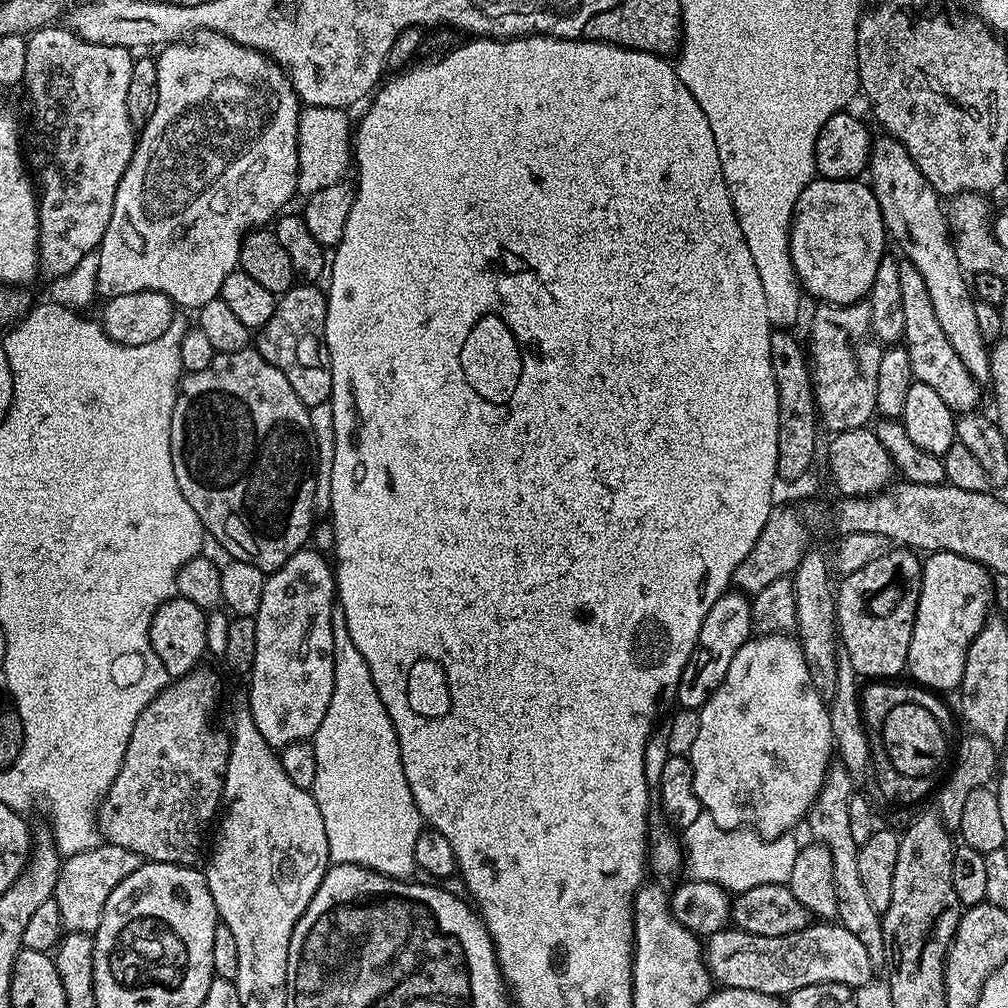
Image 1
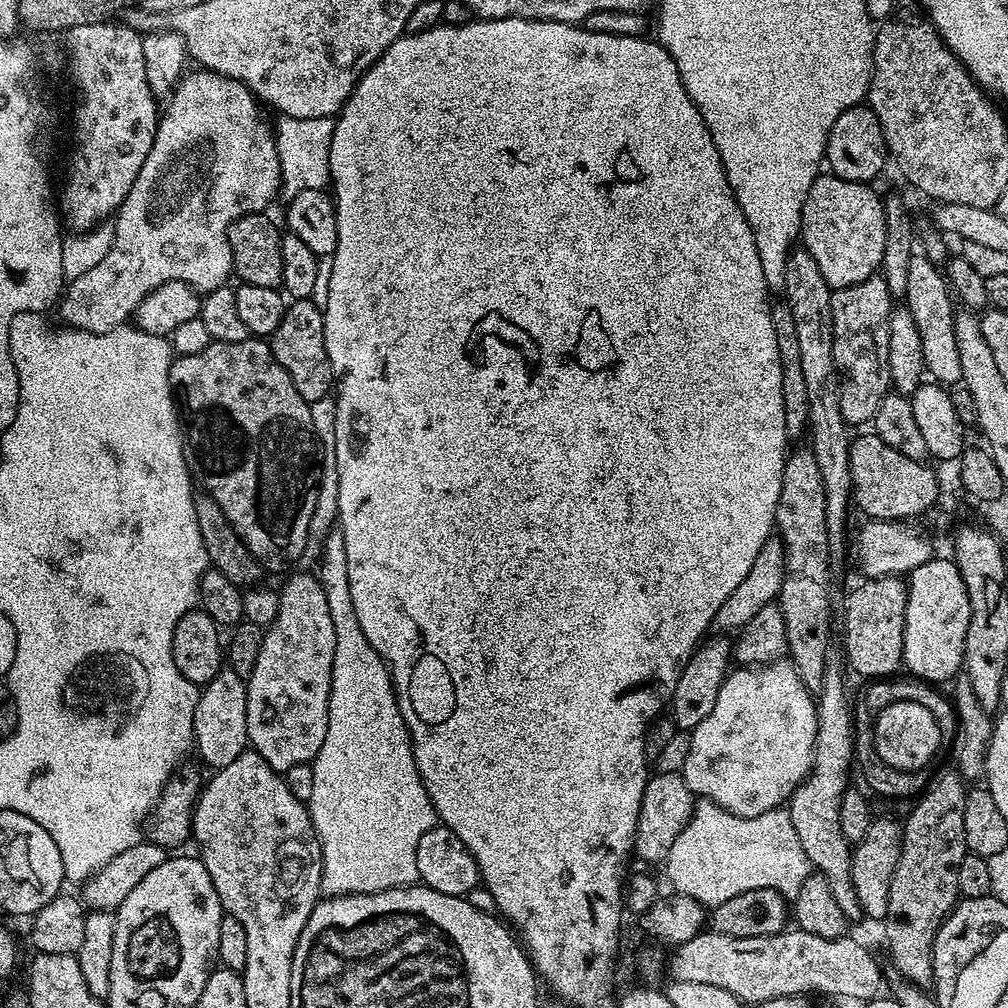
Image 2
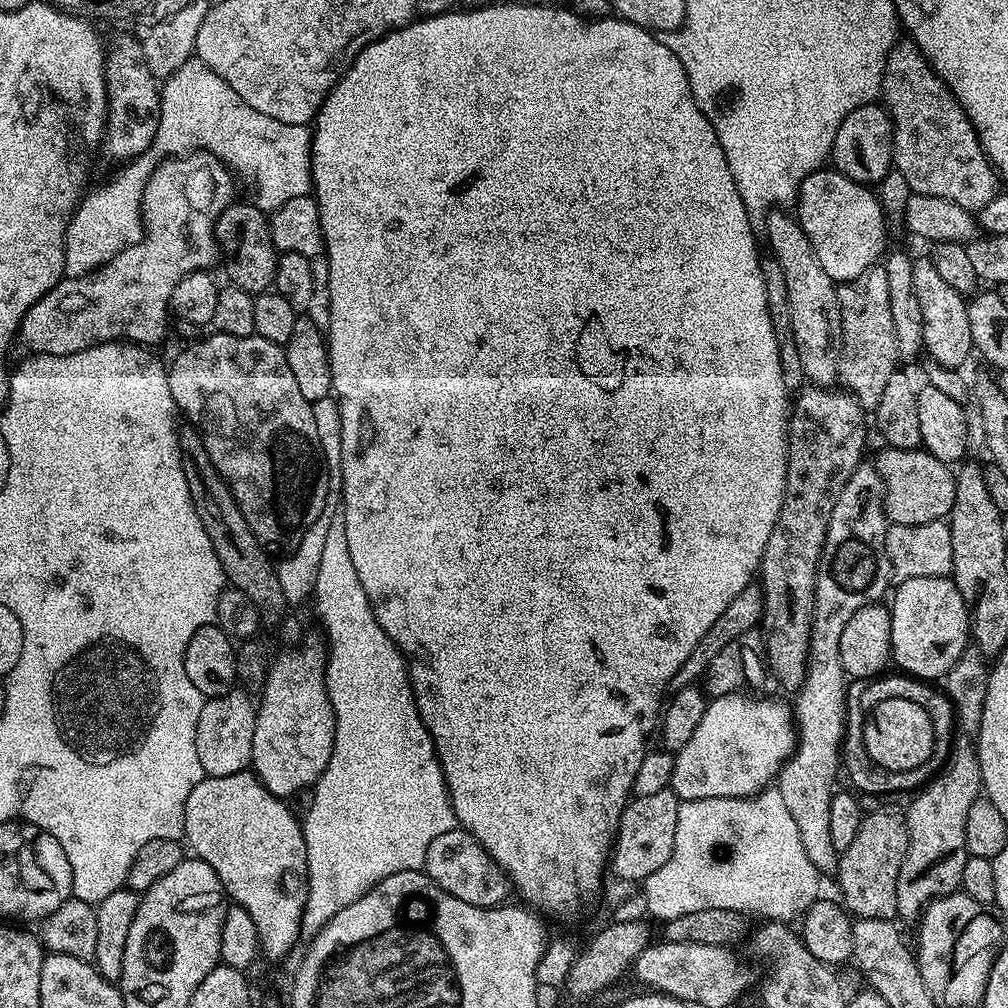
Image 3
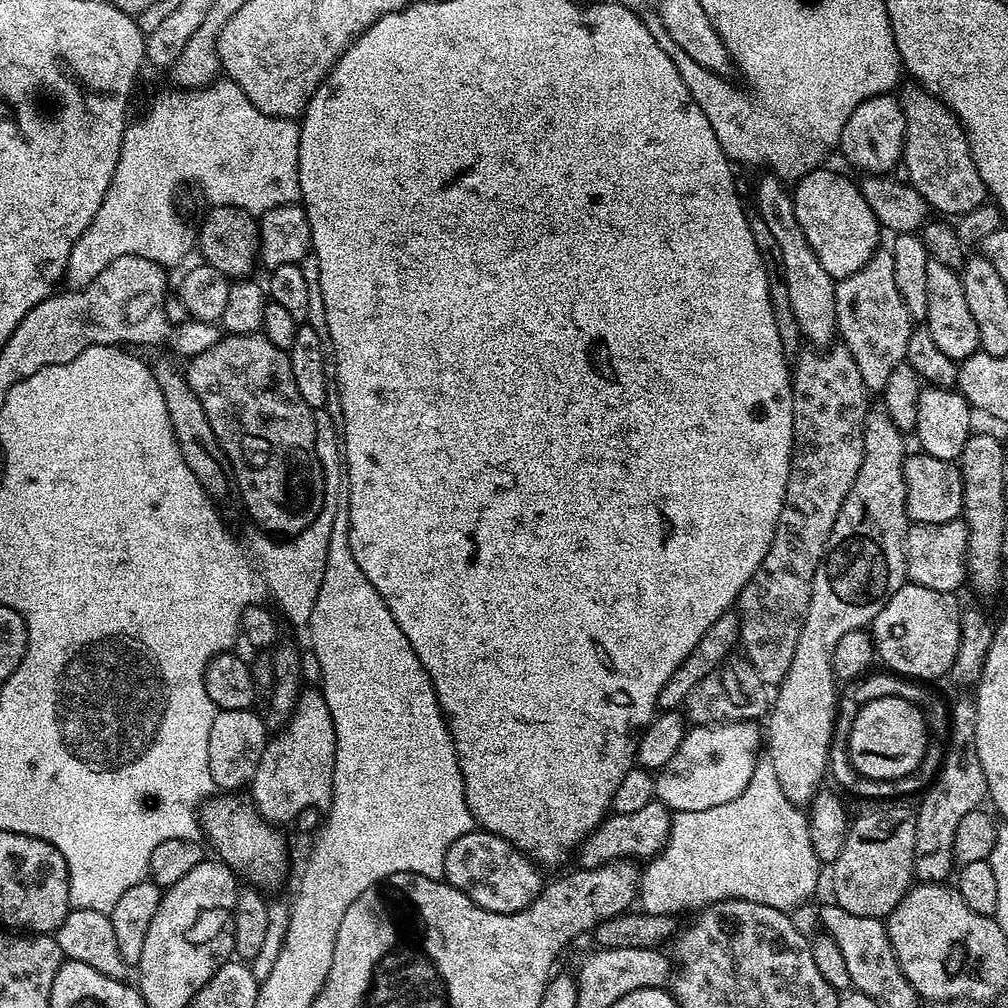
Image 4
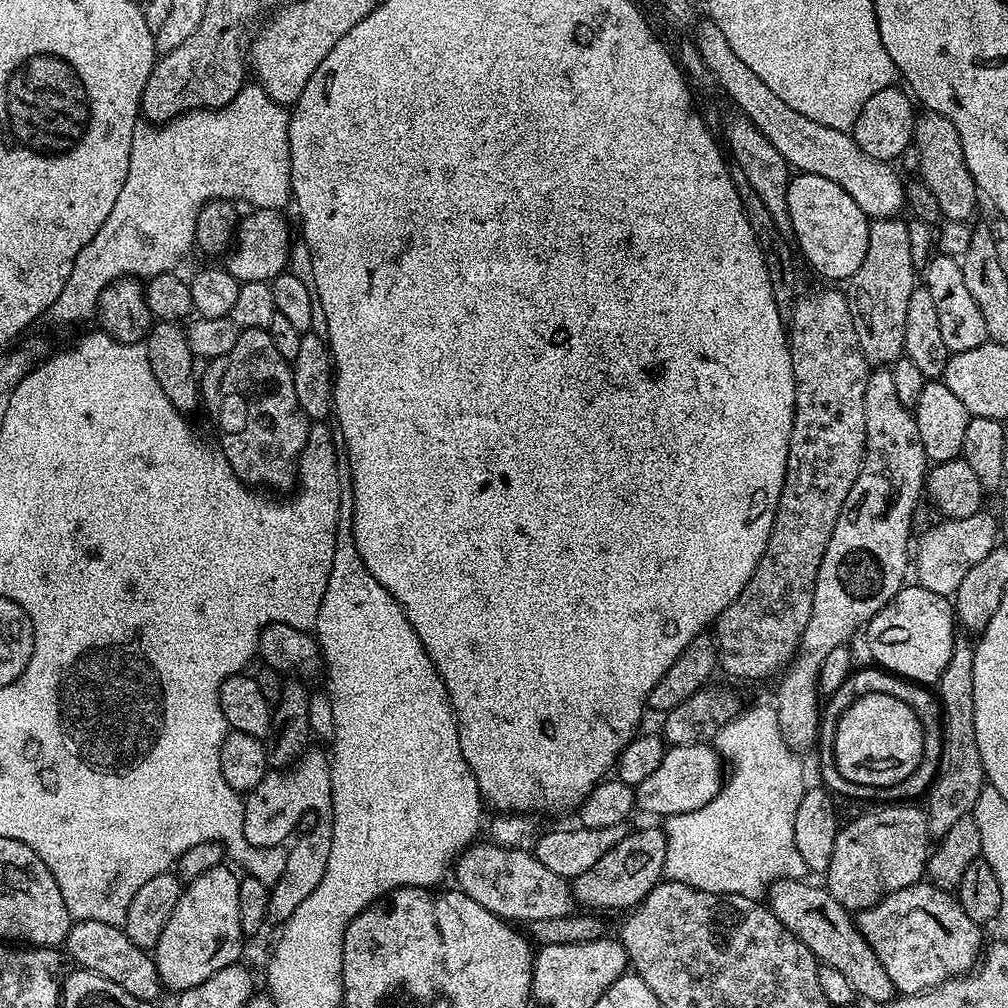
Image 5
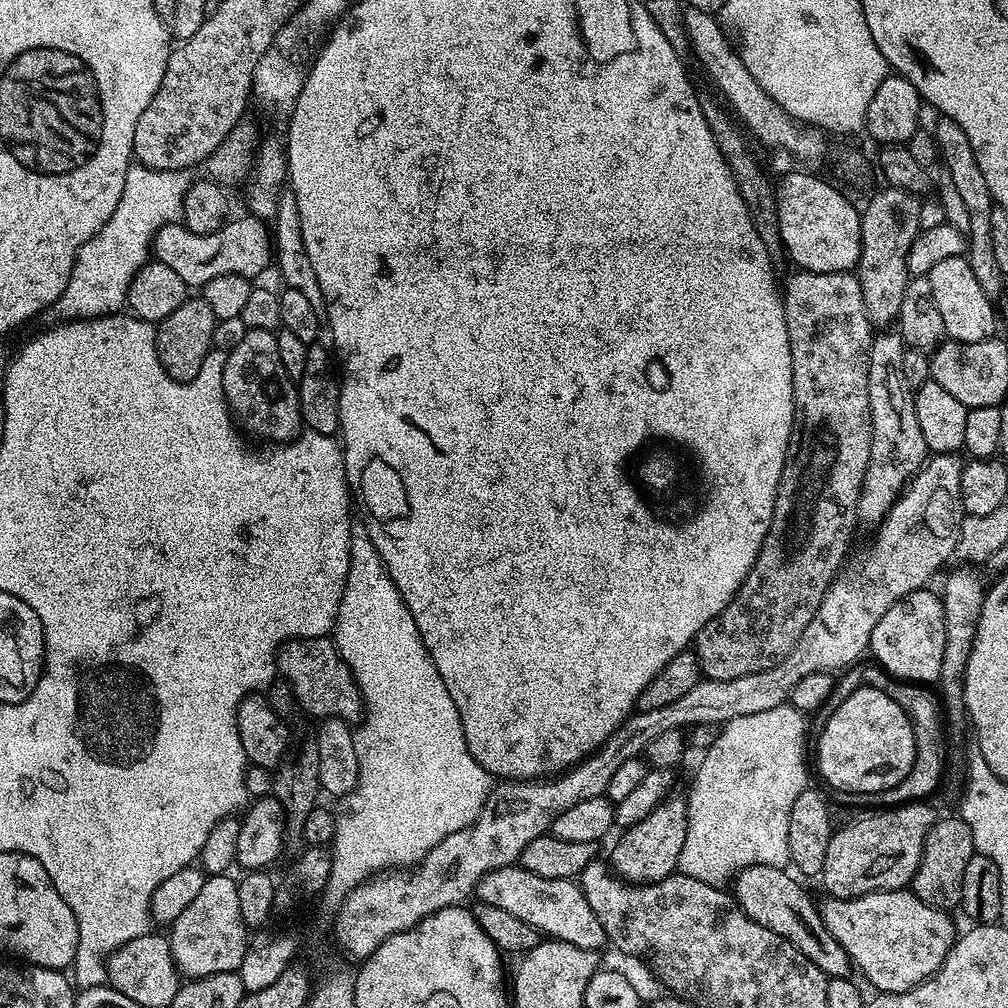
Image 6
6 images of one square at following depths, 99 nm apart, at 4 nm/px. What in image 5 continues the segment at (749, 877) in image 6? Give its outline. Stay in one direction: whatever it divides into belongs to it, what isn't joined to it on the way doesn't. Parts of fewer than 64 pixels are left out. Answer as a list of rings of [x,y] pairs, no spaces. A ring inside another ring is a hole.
[[[793,878],[773,884],[766,893],[772,913],[816,955],[821,965],[840,970],[856,991],[857,997],[865,996],[876,1004],[891,1005],[897,995],[894,982],[890,982],[890,974],[886,974],[882,962],[878,960],[878,954],[874,954],[874,950],[854,923],[853,913],[841,906],[830,895],[827,887],[811,888],[810,885],[803,884],[804,882],[803,879]]]

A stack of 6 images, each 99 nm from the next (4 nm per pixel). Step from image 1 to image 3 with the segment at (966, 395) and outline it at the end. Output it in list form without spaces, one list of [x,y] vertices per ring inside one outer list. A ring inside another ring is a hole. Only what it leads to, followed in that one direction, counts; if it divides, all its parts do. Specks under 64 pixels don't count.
[[[928,258],[917,259],[914,263],[914,294],[918,294],[922,309],[924,352],[944,367],[963,369],[968,355],[974,352],[970,338],[968,300],[938,274]]]

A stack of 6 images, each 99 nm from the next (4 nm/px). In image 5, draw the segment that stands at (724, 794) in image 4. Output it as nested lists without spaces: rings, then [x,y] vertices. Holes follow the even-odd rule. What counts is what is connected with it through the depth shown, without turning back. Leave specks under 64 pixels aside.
[[[711,743],[669,747],[664,753],[662,763],[658,765],[658,770],[652,771],[646,782],[635,785],[636,808],[649,812],[652,816],[667,818],[706,806],[721,790],[720,764],[722,765],[721,757]]]

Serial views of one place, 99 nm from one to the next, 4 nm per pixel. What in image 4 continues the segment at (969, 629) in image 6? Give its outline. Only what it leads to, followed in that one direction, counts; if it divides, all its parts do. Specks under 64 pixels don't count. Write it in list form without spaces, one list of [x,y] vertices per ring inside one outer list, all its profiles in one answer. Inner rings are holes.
[[[971,695],[964,696],[956,705],[954,703],[951,705],[944,760],[935,780],[919,797],[920,809],[917,807],[914,812],[916,817],[914,876],[917,881],[938,884],[947,881],[953,875],[954,836],[957,833],[958,822],[961,822],[970,811],[979,809],[985,803],[988,787],[986,774],[982,774],[982,761],[978,759],[977,726],[976,702]]]

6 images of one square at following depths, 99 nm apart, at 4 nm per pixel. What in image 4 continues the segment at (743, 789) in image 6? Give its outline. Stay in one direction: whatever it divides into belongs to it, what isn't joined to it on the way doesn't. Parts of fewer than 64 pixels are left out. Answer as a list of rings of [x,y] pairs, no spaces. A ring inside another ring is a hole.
[[[760,762],[757,763],[746,790],[742,790],[742,794],[738,794],[738,798],[734,798],[734,802],[726,802],[722,806],[710,806],[710,810],[672,812],[672,829],[668,835],[666,846],[660,851],[659,856],[652,857],[651,860],[643,865],[640,875],[638,904],[643,911],[650,914],[662,914],[663,916],[681,914],[680,912],[686,911],[687,908],[699,910],[708,904],[722,902],[723,900],[749,900],[750,902],[765,904],[766,906],[793,910],[792,908],[806,903],[815,894],[816,887],[820,884],[820,871],[822,871],[822,865],[818,854],[814,854],[814,846],[810,842],[807,815],[797,805],[792,804],[790,798],[786,798],[786,794],[782,792],[782,786],[778,784],[778,777],[774,774],[774,766],[767,762]]]

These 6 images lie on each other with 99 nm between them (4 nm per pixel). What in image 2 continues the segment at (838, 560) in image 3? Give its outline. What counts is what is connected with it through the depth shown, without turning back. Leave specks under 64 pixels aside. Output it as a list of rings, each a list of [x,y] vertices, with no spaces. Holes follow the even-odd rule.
[[[829,662],[824,668],[822,690],[816,706],[816,746],[812,750],[812,771],[794,790],[786,811],[794,822],[794,834],[798,834],[798,842],[802,842],[809,865],[825,880],[842,913],[849,921],[856,922],[856,919],[861,919],[862,913],[852,881],[853,845],[846,842],[842,826],[838,823],[842,794],[850,787],[848,775],[852,770],[854,772],[853,709],[844,690],[844,676],[839,666],[836,662]]]

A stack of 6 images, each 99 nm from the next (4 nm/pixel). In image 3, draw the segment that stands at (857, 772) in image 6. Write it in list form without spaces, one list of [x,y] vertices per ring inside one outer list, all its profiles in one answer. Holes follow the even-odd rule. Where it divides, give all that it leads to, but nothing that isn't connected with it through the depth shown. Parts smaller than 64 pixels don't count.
[[[886,698],[871,705],[865,722],[866,754],[872,763],[888,771],[912,770],[931,756],[934,746],[932,719],[918,702],[906,698]]]

